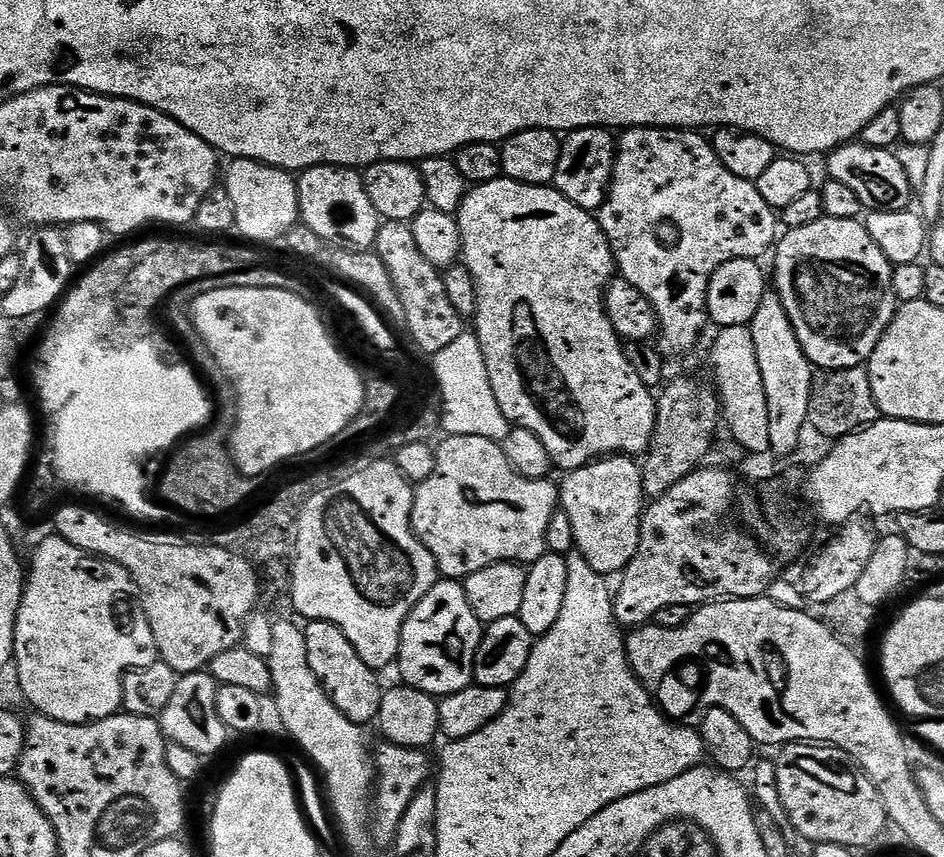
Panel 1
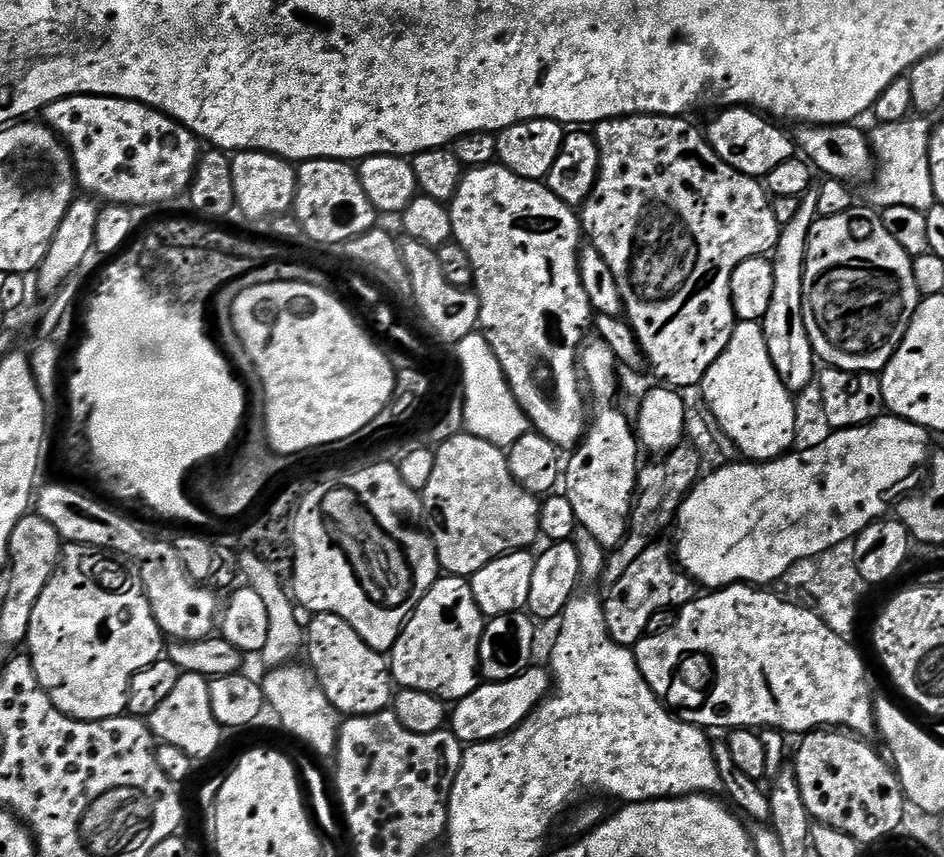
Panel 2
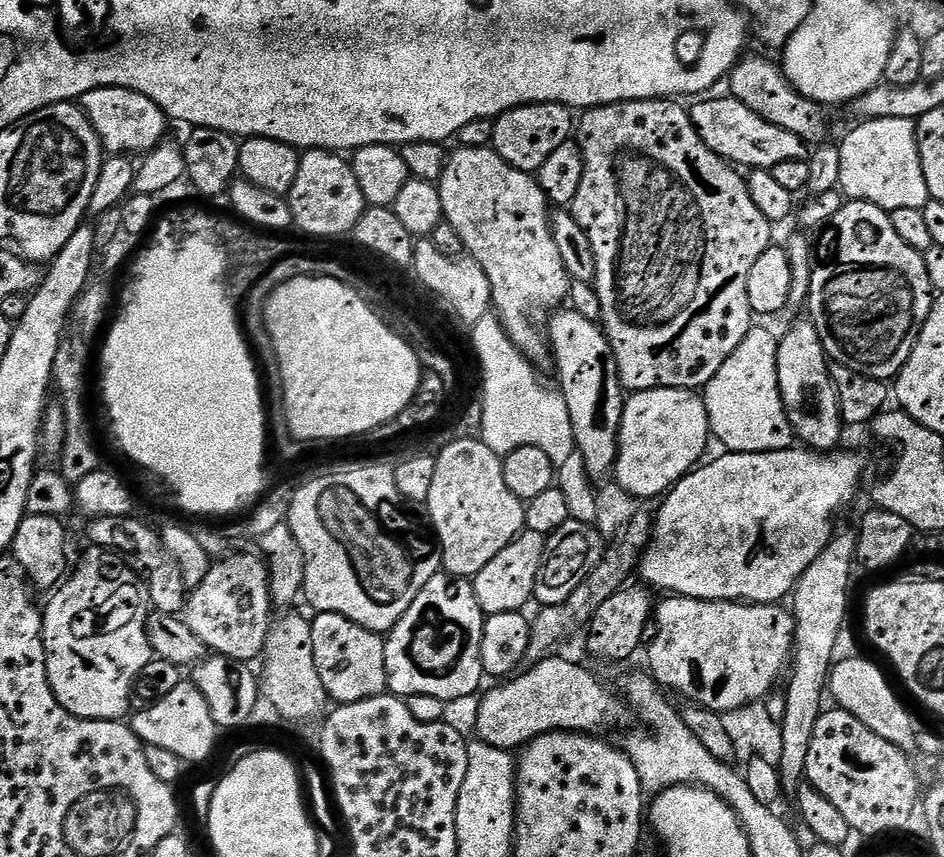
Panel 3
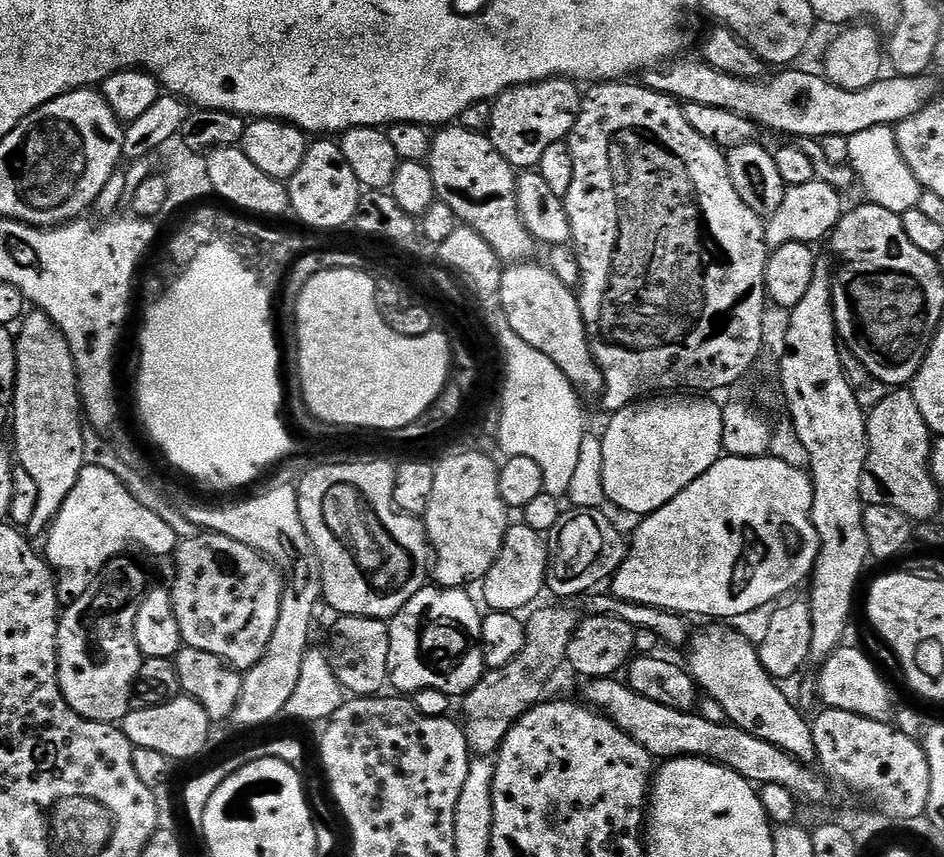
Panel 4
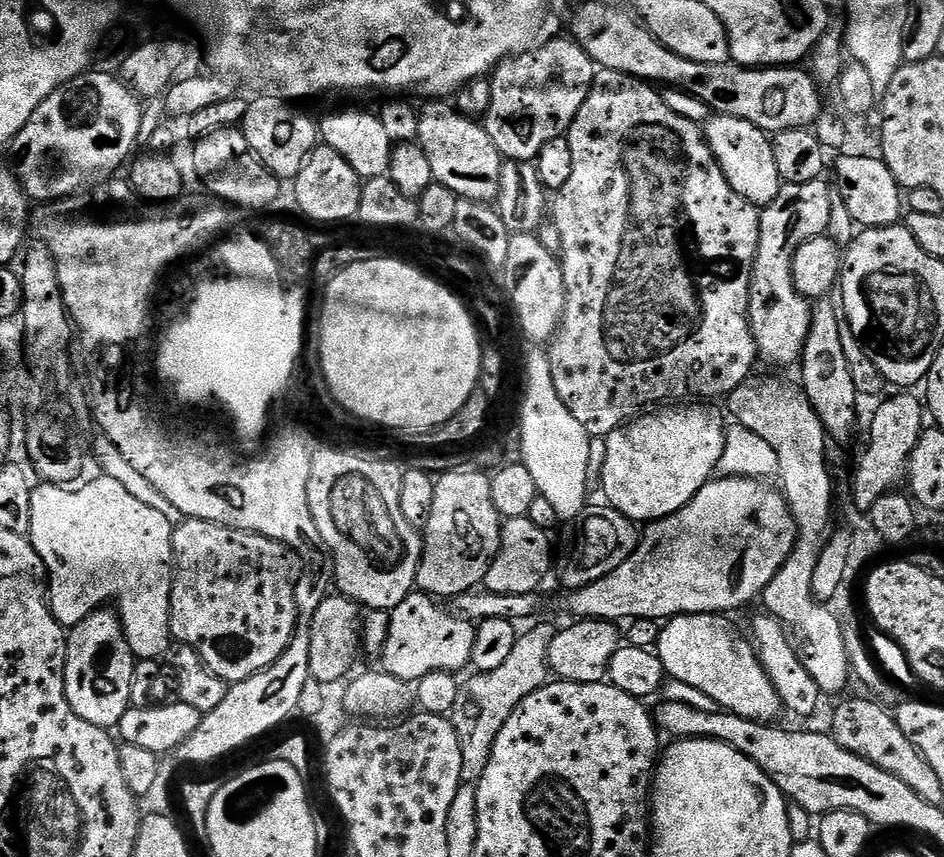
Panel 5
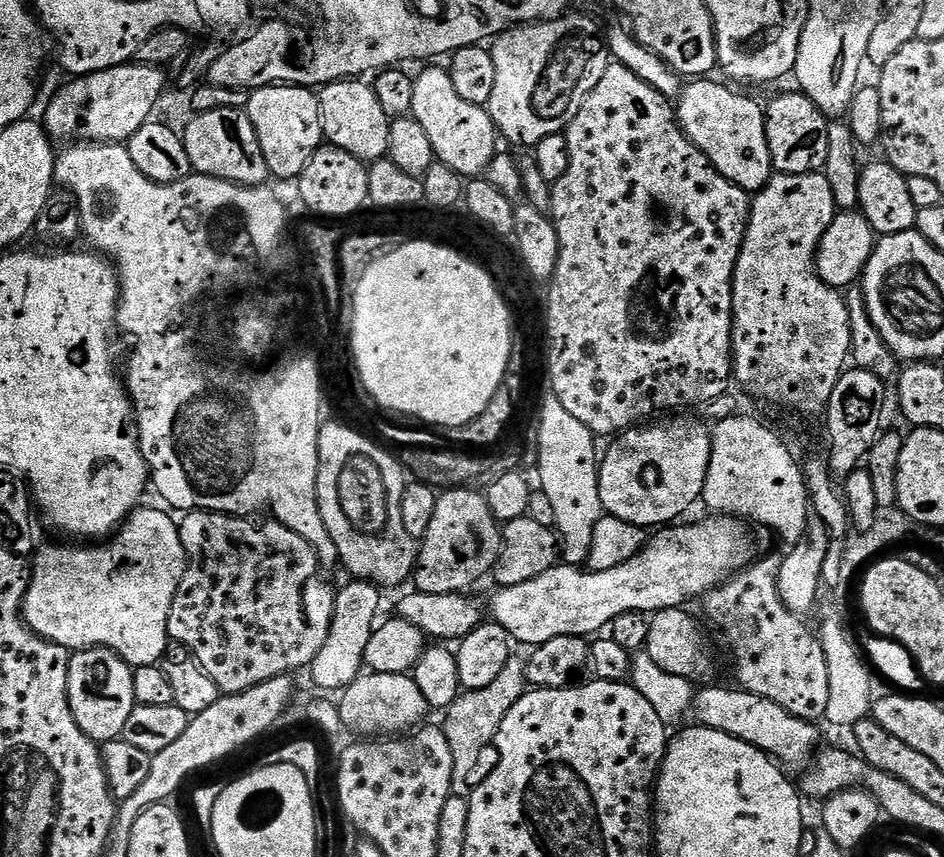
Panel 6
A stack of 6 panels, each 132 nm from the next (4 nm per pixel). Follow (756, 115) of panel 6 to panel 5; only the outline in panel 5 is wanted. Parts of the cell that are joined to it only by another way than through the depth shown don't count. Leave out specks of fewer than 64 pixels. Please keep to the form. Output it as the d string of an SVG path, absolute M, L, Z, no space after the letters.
M716 114L707 121L706 139L722 174L726 174L726 182L730 182L742 198L757 206L766 206L778 198L782 181L778 174L778 162L774 162L769 133L754 126L754 122Z

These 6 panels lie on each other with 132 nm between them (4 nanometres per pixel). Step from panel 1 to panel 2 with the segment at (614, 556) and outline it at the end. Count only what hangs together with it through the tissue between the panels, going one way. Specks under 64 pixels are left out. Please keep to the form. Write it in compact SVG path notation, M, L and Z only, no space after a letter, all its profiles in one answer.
M604 404L596 412L596 417L591 417L587 425L584 439L575 445L572 457L567 457L566 467L562 472L562 495L568 499L570 506L574 508L576 522L579 527L585 528L600 547L611 550L619 546L628 532L628 517L632 515L632 502L636 495L636 474L638 463L636 459L642 453L641 445L634 431L633 425L616 408Z

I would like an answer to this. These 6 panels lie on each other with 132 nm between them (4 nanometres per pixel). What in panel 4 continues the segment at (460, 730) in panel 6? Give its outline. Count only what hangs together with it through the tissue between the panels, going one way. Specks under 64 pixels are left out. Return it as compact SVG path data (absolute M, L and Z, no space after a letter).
M575 607L539 608L532 610L537 612L527 613L524 626L526 646L522 646L522 654L518 654L514 662L506 662L506 666L487 669L484 677L462 698L464 737L477 757L495 757L506 734L510 734L512 725L545 699L544 687L551 682L560 664L562 668L568 659L570 638L574 638L576 628L580 625L581 613Z

